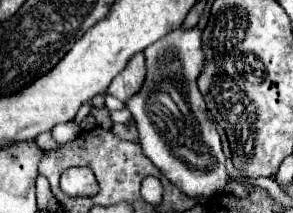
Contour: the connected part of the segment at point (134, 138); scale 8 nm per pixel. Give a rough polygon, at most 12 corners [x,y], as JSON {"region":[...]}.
{"region":[[114,124],[112,132],[124,140],[138,142],[138,130],[134,124]]}

